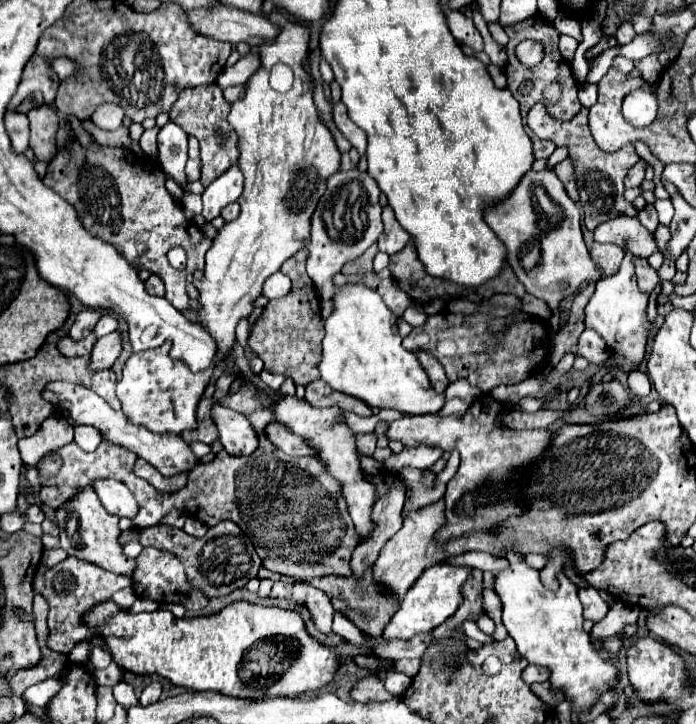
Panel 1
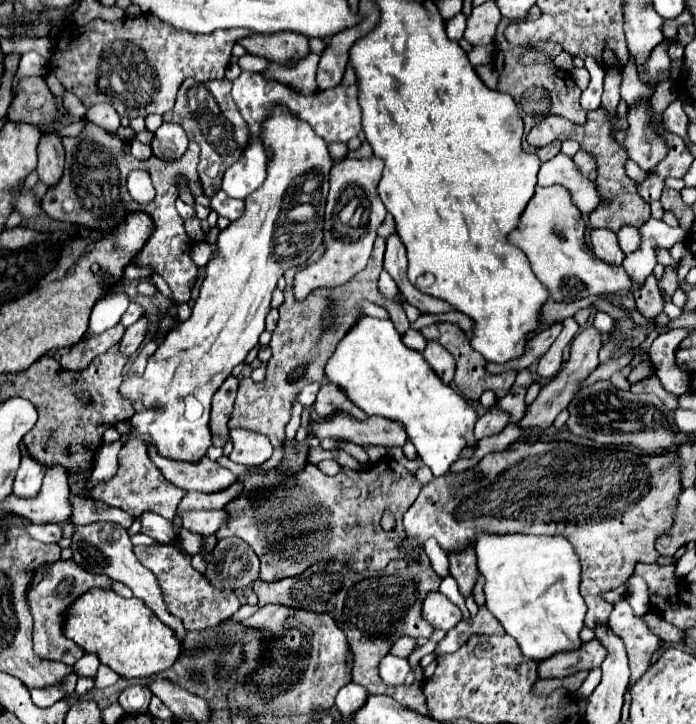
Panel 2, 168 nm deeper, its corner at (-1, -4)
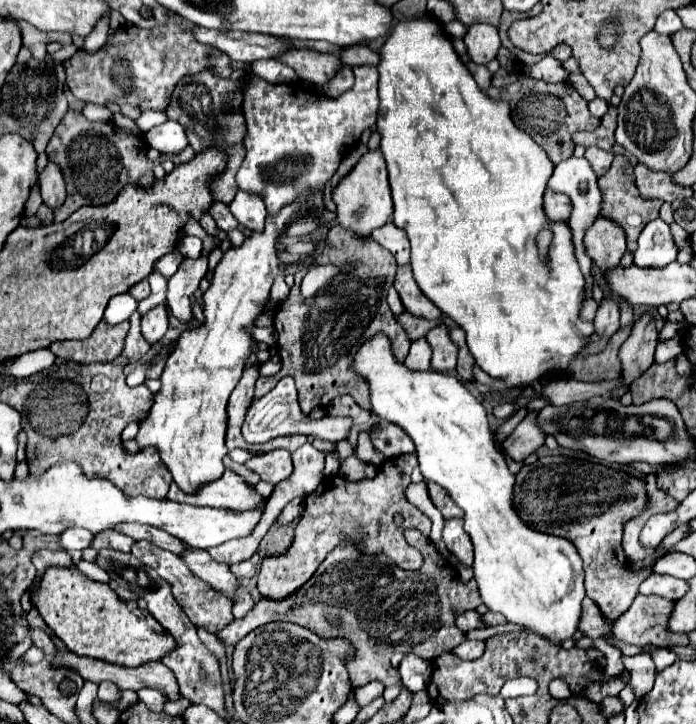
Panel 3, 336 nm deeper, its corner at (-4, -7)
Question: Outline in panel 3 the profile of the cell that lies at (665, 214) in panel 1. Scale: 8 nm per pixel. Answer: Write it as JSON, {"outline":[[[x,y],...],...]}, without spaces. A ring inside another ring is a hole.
{"outline":[[[660,218],[648,222],[638,238],[634,264],[640,268],[662,268],[676,260],[678,248],[672,240],[670,226]]]}

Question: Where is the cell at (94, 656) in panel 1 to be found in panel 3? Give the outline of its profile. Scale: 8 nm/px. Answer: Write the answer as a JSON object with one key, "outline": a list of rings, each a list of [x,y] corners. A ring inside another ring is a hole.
{"outline":[[[100,682],[98,684],[98,698],[104,702],[114,702],[118,698],[118,686],[114,686],[114,682]]]}

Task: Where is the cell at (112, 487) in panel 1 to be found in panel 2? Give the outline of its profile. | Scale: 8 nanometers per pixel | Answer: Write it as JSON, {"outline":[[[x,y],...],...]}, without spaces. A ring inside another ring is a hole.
{"outline":[[[143,513],[139,517],[143,521],[143,533],[149,535],[155,543],[163,543],[163,545],[173,545],[177,547],[179,551],[185,551],[179,543],[181,535],[179,535],[179,529],[175,529],[173,521],[167,521],[155,513]]]}

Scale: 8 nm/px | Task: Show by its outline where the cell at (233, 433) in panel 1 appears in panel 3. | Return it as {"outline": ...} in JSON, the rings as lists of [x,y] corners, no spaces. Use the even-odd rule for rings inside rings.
{"outline":[[[272,448],[268,452],[256,452],[252,458],[244,462],[246,468],[254,470],[262,480],[278,484],[286,480],[292,472],[292,460],[290,452],[284,448]]]}

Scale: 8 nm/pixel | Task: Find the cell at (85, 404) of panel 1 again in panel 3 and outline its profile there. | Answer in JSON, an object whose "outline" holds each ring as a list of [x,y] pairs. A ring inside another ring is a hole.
{"outline":[[[224,470],[222,478],[202,484],[194,494],[182,494],[180,486],[172,482],[166,498],[174,502],[186,502],[192,506],[212,506],[240,512],[256,508],[264,500],[244,478],[240,478],[232,470]]]}

